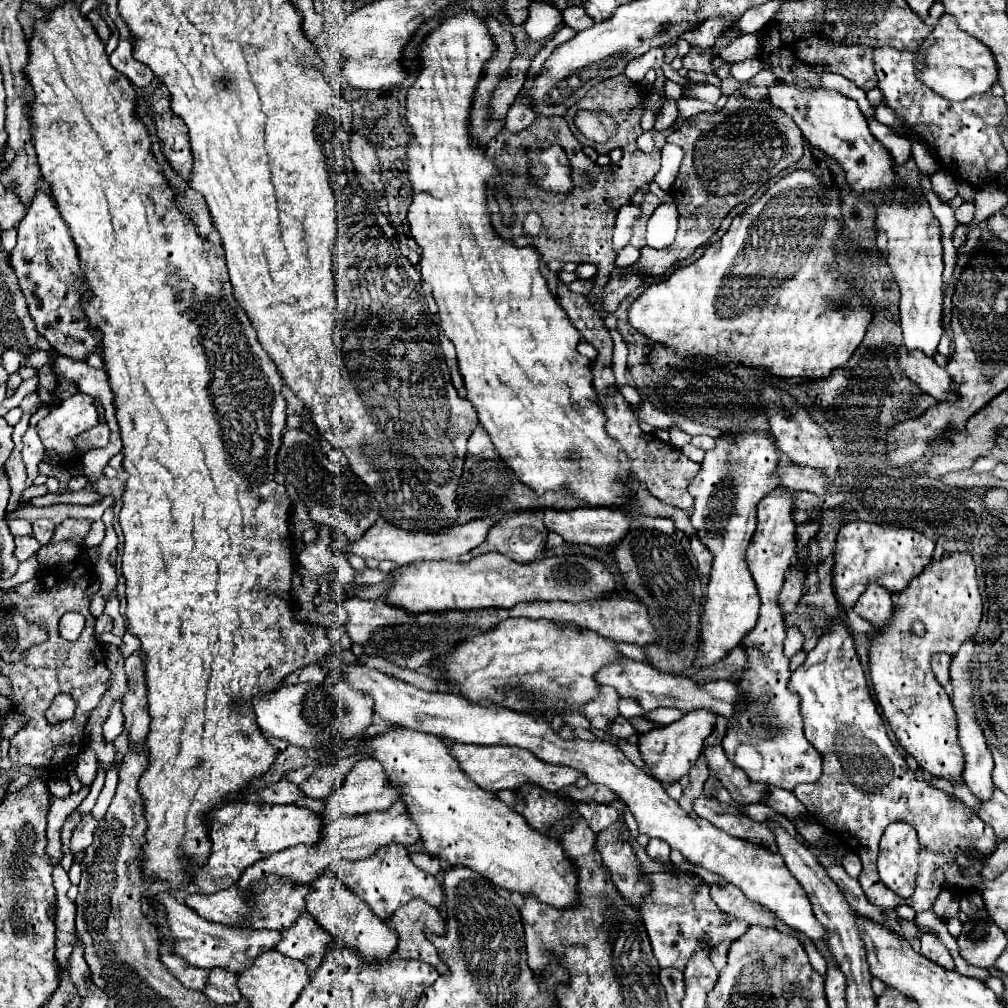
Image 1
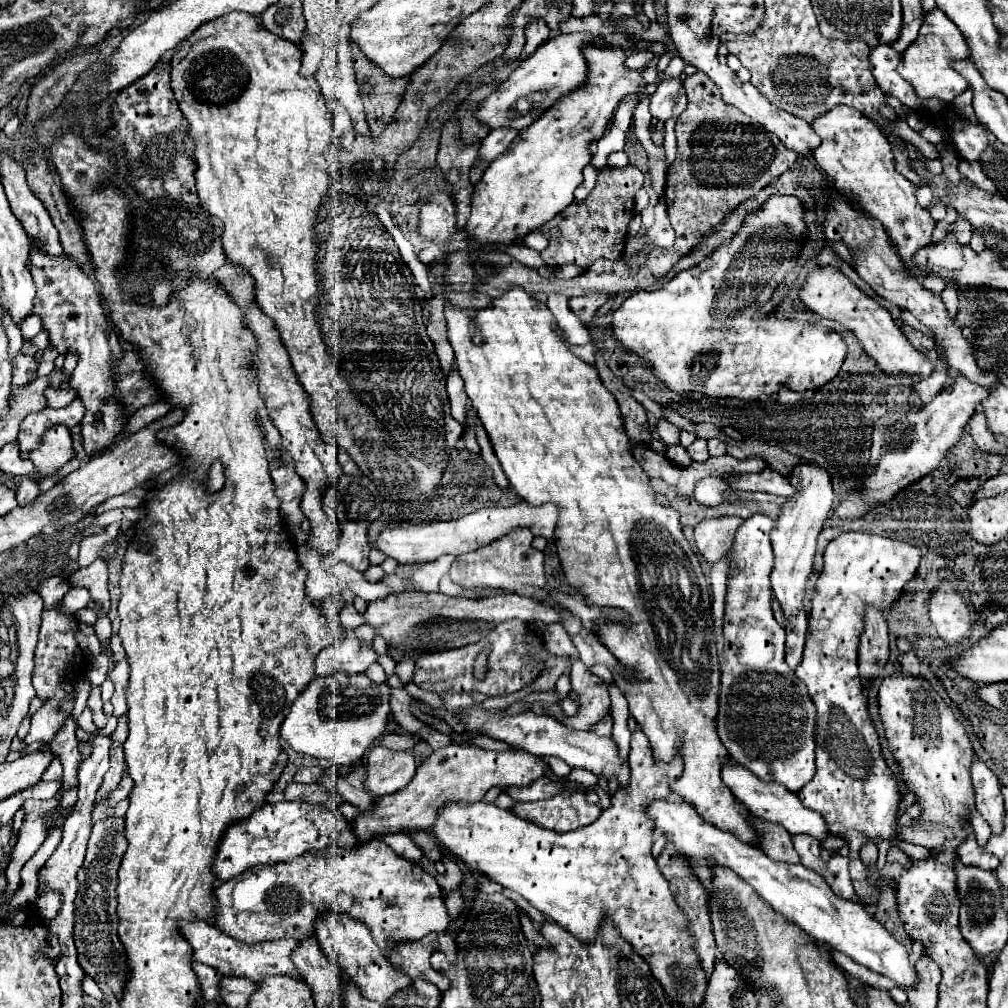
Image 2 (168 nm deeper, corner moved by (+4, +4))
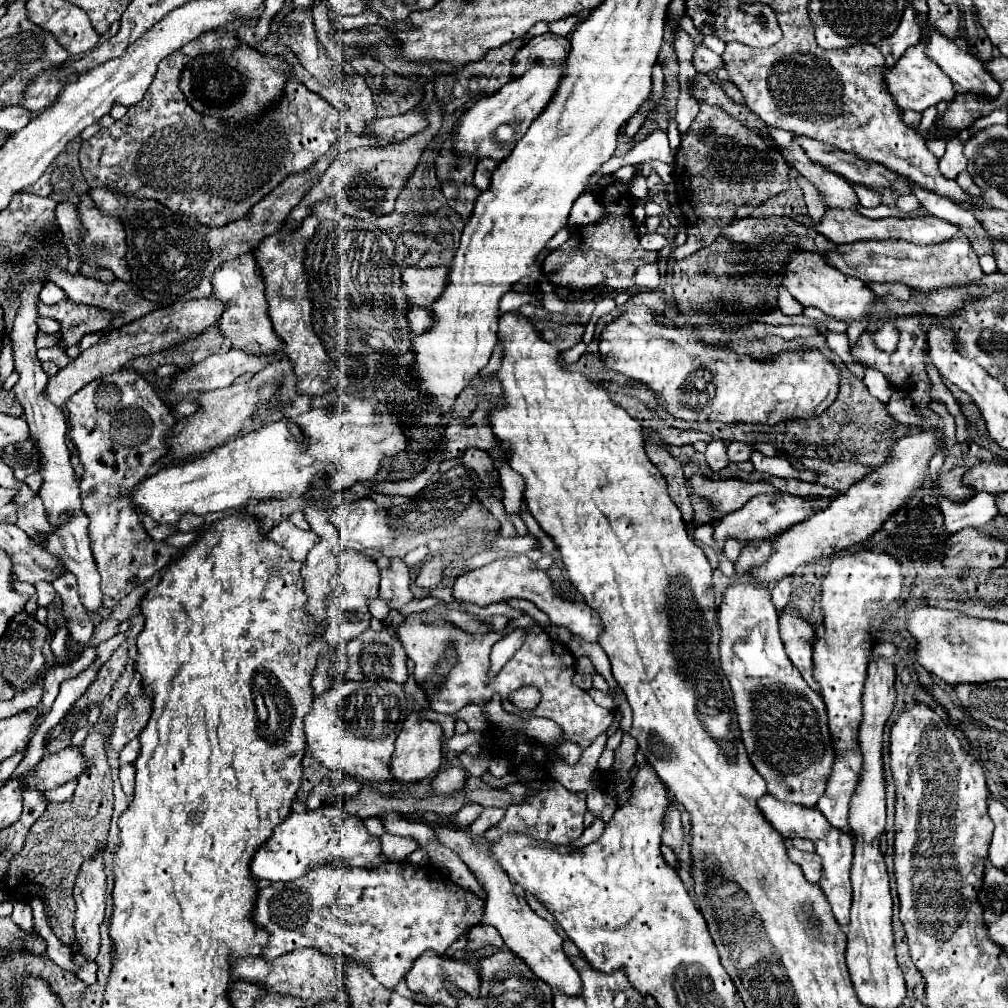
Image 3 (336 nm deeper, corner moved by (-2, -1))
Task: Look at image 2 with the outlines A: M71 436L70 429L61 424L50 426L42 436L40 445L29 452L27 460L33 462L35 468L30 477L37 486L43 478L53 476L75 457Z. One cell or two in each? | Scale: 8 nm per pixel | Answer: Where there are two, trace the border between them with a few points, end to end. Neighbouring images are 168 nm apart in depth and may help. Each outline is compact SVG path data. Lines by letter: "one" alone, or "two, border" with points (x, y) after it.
A: one

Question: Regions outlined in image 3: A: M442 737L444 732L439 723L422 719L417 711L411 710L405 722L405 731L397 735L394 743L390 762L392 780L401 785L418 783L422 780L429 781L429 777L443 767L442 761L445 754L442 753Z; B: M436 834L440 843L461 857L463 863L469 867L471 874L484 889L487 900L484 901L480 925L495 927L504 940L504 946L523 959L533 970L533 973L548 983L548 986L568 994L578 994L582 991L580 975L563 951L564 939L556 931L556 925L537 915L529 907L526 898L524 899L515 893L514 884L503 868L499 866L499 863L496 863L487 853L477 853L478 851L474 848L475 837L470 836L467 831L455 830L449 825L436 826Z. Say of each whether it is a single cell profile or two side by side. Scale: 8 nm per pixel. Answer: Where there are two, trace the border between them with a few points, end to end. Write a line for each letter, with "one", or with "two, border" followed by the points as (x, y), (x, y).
A: one
B: one

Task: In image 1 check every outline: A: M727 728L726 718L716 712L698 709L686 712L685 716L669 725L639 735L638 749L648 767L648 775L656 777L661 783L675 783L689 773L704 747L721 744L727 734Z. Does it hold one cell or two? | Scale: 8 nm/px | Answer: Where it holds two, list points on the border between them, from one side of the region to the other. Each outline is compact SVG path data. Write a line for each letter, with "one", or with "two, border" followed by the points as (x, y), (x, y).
A: two, border (718, 715), (712, 731), (704, 740), (704, 746)

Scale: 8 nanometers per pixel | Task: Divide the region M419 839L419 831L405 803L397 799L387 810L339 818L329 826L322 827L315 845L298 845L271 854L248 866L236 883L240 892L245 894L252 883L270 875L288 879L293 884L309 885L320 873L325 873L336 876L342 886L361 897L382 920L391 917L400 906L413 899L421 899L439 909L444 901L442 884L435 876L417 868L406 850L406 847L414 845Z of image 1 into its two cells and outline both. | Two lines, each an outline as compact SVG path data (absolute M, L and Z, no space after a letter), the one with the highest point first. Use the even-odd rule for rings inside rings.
M397 799L387 810L339 818L330 823L329 826L322 827L319 840L315 845L298 845L271 854L264 860L248 866L236 883L242 894L247 892L247 888L252 883L257 883L258 879L265 879L270 875L288 879L293 884L309 885L314 878L319 877L320 873L324 873L333 862L365 859L375 854L377 850L380 850L380 847L389 846L389 844L408 847L414 845L419 839L419 831L413 823L412 817L409 816L405 803L401 799Z
M389 844L389 846L380 847L380 850L365 859L333 862L324 873L336 876L342 886L361 897L371 911L382 920L391 917L400 906L413 899L421 899L435 909L439 909L444 901L442 884L435 876L417 868L411 862L410 853L407 851L406 847L401 845Z

